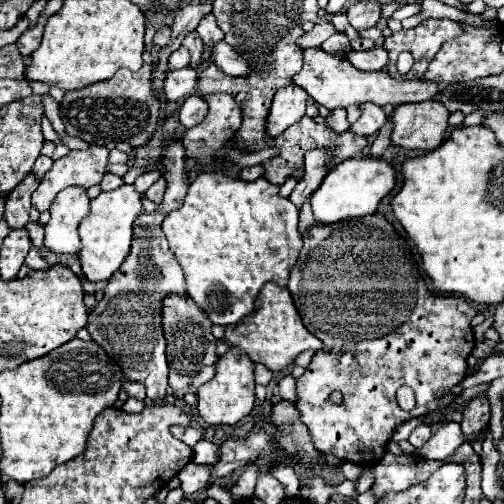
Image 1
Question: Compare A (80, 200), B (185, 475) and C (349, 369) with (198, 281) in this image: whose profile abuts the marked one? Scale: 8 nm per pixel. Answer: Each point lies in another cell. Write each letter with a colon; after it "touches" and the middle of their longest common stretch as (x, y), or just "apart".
A: apart
B: apart
C: touches (295, 261)

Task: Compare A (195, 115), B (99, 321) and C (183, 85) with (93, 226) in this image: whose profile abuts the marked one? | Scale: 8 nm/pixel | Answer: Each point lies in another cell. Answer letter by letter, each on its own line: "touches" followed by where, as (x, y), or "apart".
A: apart
B: touches (129, 247)
C: apart

